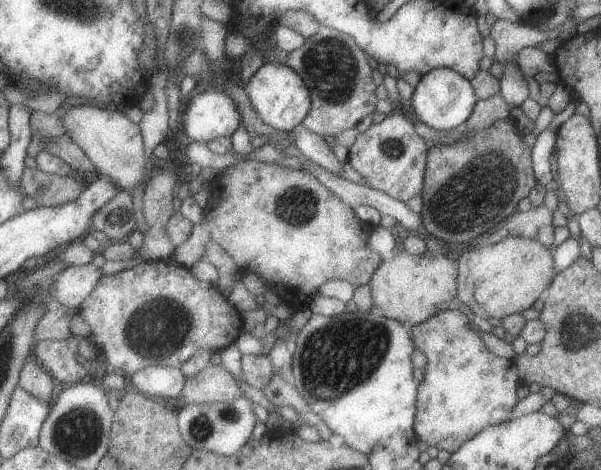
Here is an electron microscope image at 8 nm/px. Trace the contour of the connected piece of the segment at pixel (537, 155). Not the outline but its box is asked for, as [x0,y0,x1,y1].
[531,129,557,187]

